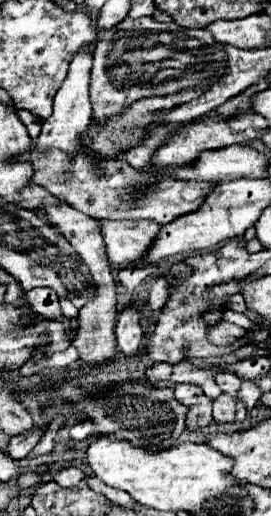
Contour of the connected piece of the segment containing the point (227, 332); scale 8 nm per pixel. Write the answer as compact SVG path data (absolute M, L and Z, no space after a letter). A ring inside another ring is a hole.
M219 320L213 328L209 328L207 338L215 346L233 346L237 340L247 338L247 330L239 328L235 324L229 324L225 320Z

